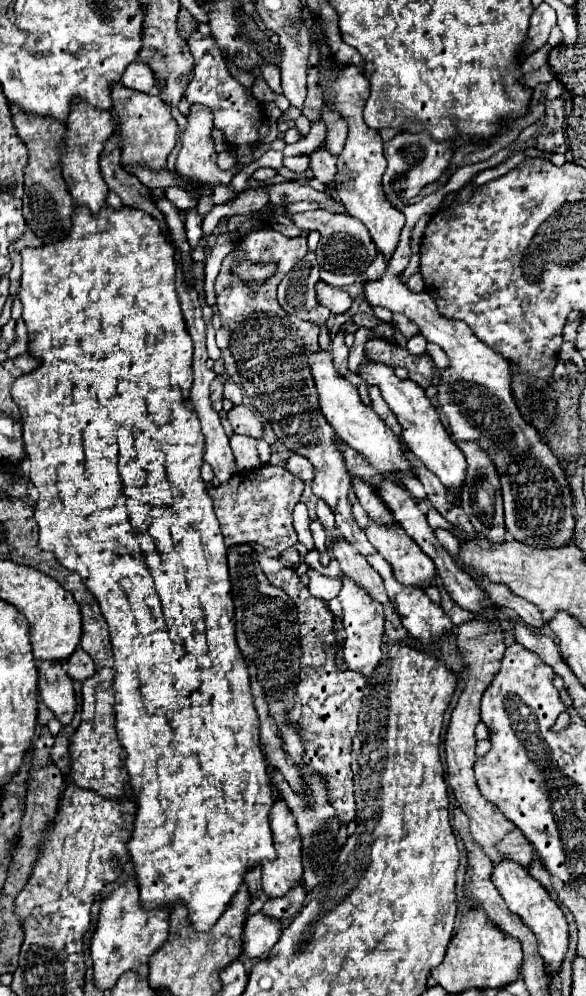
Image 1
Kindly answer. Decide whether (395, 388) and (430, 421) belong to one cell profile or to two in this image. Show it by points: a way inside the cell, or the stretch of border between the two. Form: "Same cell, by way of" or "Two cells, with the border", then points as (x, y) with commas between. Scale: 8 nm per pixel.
Same cell, by way of (415, 417)

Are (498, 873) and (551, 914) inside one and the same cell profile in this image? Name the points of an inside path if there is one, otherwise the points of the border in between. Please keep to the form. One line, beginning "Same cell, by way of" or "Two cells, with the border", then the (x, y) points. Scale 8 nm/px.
Same cell, by way of (511, 889), (529, 919)

